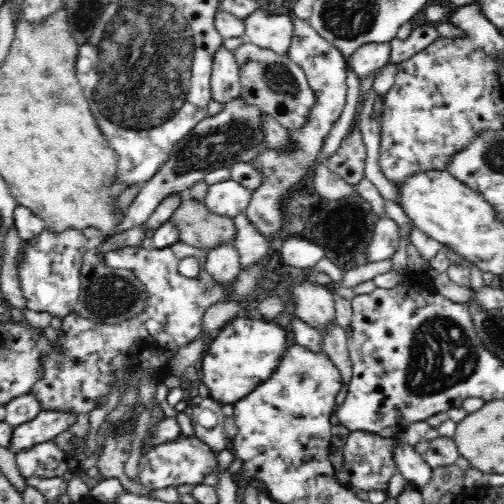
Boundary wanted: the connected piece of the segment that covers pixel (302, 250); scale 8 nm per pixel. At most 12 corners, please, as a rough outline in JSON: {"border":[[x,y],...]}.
{"border":[[296,236],[280,243],[277,256],[305,269],[325,258],[314,240]]}

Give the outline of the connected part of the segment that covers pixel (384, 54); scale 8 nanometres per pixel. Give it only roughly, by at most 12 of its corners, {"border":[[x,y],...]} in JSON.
{"border":[[368,42],[347,59],[363,82],[390,63],[391,42]]}

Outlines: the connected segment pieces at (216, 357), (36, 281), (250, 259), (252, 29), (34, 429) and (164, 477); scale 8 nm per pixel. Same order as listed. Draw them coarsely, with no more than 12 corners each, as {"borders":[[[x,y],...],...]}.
{"borders":[[[242,315],[197,366],[210,398],[244,398],[289,345],[284,327]],[[46,228],[22,241],[28,308],[76,309],[88,238]],[[246,213],[234,217],[241,270],[268,255],[274,238],[260,234]],[[259,6],[242,18],[247,42],[286,53],[292,16]],[[41,410],[13,428],[16,454],[50,442],[74,422],[74,413]],[[179,431],[143,452],[138,482],[152,491],[202,486],[218,459]]]}

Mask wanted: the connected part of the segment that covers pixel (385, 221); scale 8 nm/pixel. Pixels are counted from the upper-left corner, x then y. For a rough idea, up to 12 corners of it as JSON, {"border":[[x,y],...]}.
{"border":[[378,220],[369,262],[390,259],[400,246],[398,224]]}

